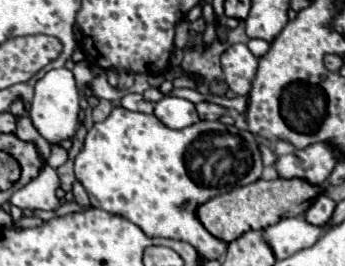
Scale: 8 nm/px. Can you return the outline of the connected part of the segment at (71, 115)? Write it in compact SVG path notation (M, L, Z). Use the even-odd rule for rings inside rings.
M53 68L45 72L43 78L35 84L35 96L29 106L29 118L37 132L51 144L57 144L65 138L71 138L79 126L79 90L71 70L67 68Z

